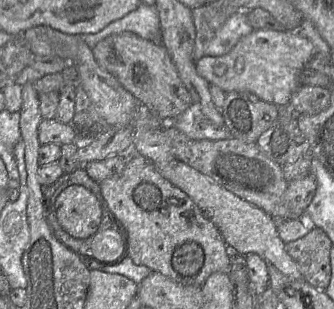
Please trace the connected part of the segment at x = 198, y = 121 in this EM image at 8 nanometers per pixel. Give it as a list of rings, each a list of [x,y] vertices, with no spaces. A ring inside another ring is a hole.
[[[192,103],[180,116],[171,121],[171,125],[193,140],[217,141],[231,137],[226,127],[216,127],[206,119],[196,103]]]

